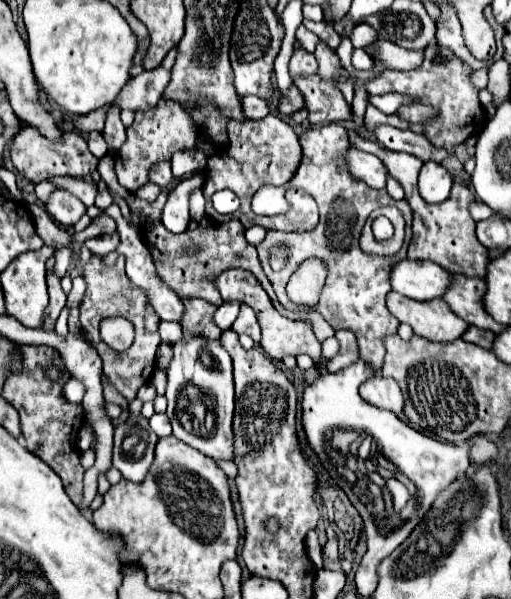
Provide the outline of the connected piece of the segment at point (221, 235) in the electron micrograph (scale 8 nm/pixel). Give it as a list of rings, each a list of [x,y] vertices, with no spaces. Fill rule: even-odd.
[[[238,220],[212,224],[210,228],[186,230],[182,234],[166,234],[166,244],[164,244],[164,232],[162,232],[162,248],[160,248],[160,222],[156,222],[152,230],[142,232],[142,238],[144,238],[144,244],[150,248],[160,280],[168,288],[172,288],[180,298],[206,298],[208,302],[220,306],[222,300],[218,300],[218,294],[216,294],[216,278],[220,272],[230,270],[230,268],[252,270],[252,274],[258,278],[262,288],[268,292],[268,296],[272,300],[276,298],[272,284],[262,270],[256,248],[246,242],[244,228]],[[160,250],[162,250],[162,256],[160,256]]]

